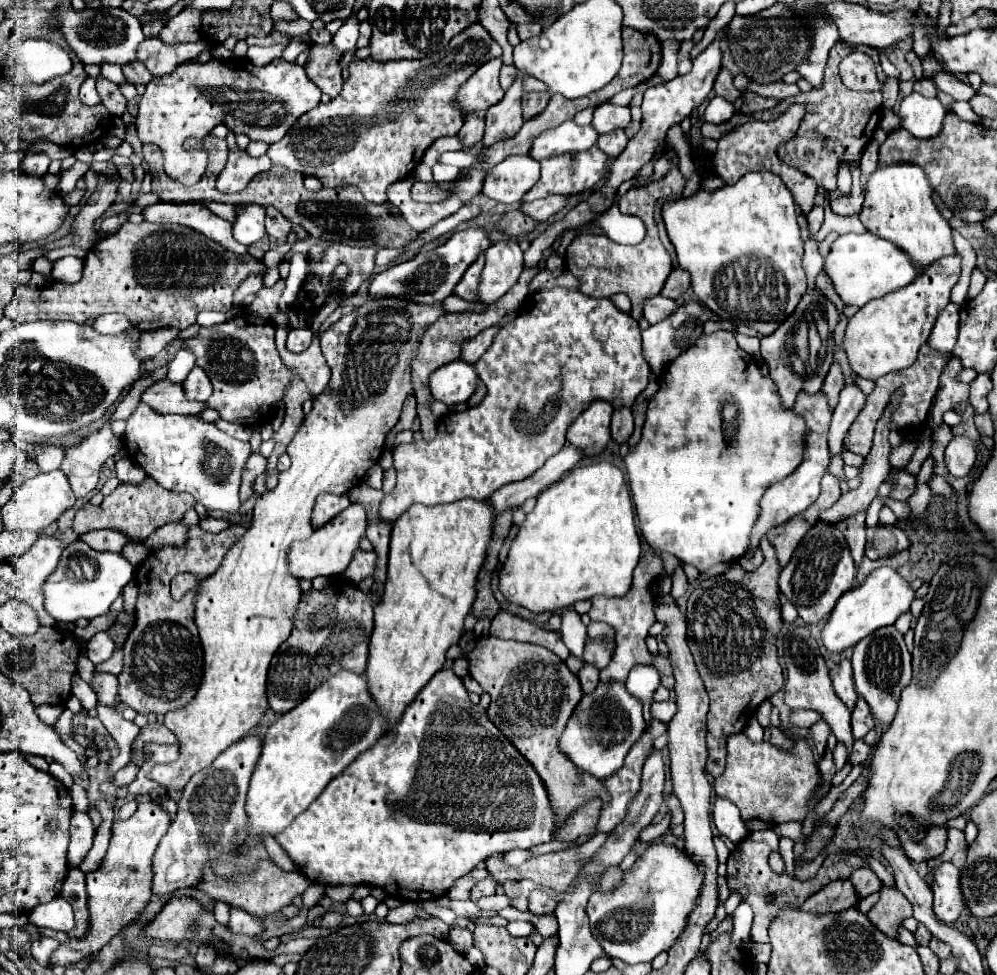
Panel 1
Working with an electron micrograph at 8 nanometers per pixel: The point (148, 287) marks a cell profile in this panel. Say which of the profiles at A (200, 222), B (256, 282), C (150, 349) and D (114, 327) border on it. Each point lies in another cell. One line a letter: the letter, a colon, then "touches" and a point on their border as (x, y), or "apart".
A: touches (200, 233)
B: touches (239, 285)
C: touches (161, 327)
D: touches (117, 312)

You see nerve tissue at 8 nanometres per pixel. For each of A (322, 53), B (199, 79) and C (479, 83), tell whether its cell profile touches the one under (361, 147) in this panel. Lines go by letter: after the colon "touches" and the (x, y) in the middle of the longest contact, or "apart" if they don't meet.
A: touches (340, 91)
B: touches (294, 124)
C: touches (466, 82)

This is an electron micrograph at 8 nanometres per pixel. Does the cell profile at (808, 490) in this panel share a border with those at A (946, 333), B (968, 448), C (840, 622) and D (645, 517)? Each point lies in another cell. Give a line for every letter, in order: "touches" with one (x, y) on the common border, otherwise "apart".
A: apart
B: apart
C: apart
D: touches (775, 483)

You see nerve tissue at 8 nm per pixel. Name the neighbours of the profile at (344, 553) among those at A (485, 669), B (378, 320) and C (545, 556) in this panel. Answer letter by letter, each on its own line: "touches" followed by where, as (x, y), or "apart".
A: apart
B: touches (289, 550)
C: apart

